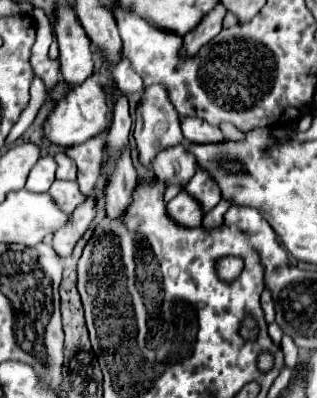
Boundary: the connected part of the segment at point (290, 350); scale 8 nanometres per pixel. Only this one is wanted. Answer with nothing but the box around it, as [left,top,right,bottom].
[282,336,300,370]

